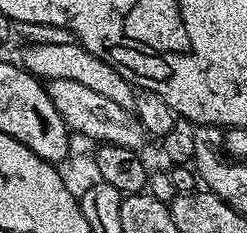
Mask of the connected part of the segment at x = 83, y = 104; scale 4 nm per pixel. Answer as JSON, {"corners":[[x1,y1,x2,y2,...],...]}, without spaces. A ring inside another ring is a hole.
{"corners":[[54,76,50,81,53,82,48,82,47,88,51,103,55,103,55,111,59,111,65,126,74,134,82,133,83,136,97,141,96,143,144,150,147,134,139,119,130,110,115,103,115,99,107,99,107,95,99,95,99,91,91,91,83,87,83,83,70,77]]}

